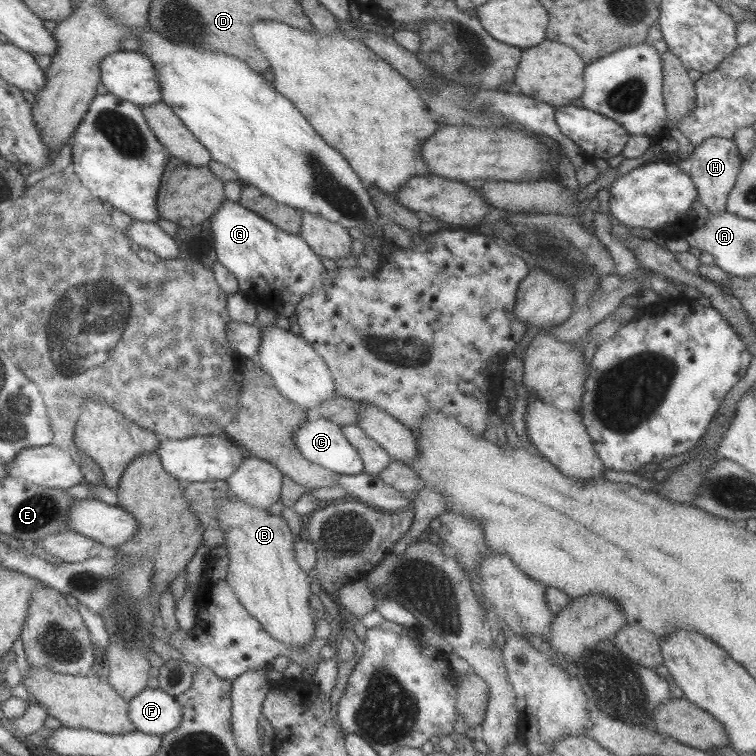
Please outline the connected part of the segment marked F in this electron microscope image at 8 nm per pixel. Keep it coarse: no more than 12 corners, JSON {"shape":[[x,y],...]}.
{"shape":[[146,686],[128,700],[135,731],[164,735],[180,723],[175,697]]}

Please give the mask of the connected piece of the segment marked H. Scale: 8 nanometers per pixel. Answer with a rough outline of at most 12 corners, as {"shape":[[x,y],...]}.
{"shape":[[712,136],[676,165],[707,212],[725,211],[742,158]]}

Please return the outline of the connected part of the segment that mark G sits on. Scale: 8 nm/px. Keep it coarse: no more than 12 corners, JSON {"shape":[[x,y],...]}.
{"shape":[[225,198],[215,260],[253,304],[310,295],[327,270],[299,235]]}

